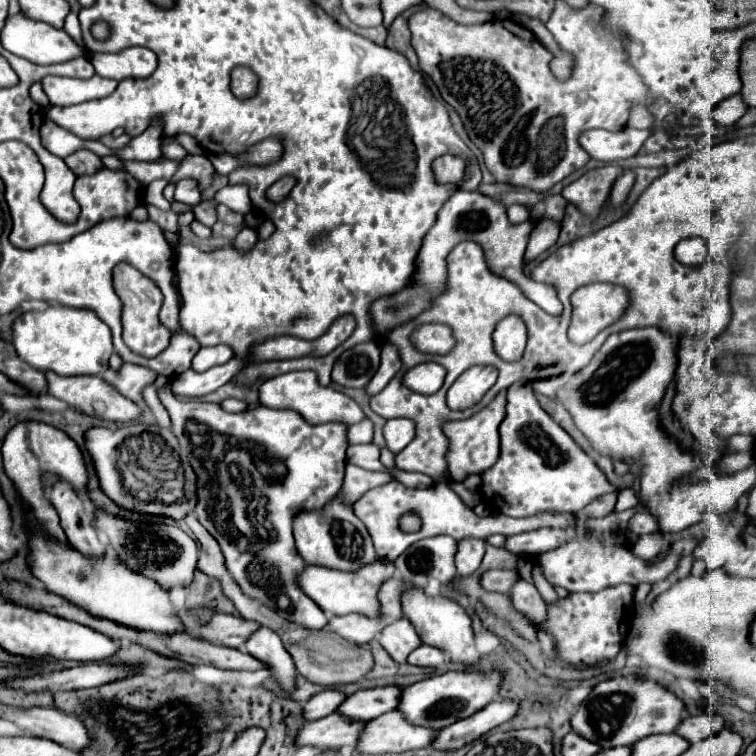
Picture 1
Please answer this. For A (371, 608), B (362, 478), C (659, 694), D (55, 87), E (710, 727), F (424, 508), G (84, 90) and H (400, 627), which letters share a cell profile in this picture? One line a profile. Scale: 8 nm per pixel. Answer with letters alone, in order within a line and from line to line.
A
B
C
D G
E
F
H

